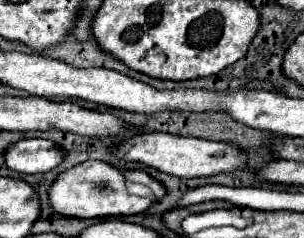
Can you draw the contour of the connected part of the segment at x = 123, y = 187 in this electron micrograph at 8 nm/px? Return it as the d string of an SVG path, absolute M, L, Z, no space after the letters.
M85 161L63 171L49 189L51 207L65 217L121 217L149 209L151 203L163 199L167 189L161 181L143 169L117 169L103 161Z

